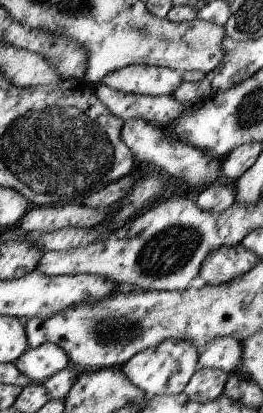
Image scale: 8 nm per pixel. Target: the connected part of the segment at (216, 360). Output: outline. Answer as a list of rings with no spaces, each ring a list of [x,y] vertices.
[[[225,336],[206,344],[198,361],[199,368],[217,368],[231,374],[242,360],[243,346],[237,339]]]

